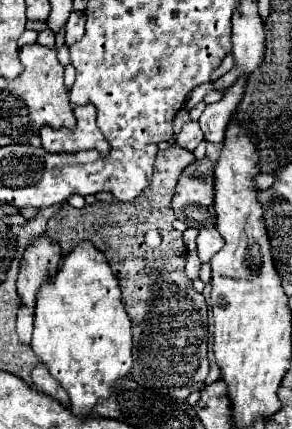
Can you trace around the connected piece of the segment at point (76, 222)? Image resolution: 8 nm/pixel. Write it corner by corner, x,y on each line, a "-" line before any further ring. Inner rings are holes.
173,143
167,151
157,153
157,161
153,167
153,179
145,191
135,197
129,203
113,201
111,205
85,205
81,209
75,209
71,205
63,205
49,221
47,221
47,231
45,235
53,239
59,247
63,257
77,247
77,243
89,241
93,243
107,259
109,267
119,279
121,287
121,299
127,309
127,315
133,325
133,369
131,377
135,383
147,389
159,389
165,395
185,401
193,391
199,391
205,387
205,377
209,371
209,361
207,361
207,343
209,343
209,329
207,329
207,303
201,293
193,289
193,283
185,277
183,267
185,267
185,243
183,235
173,227
175,215
171,209
171,195
175,193
175,183
183,167
187,167
195,155
177,143

